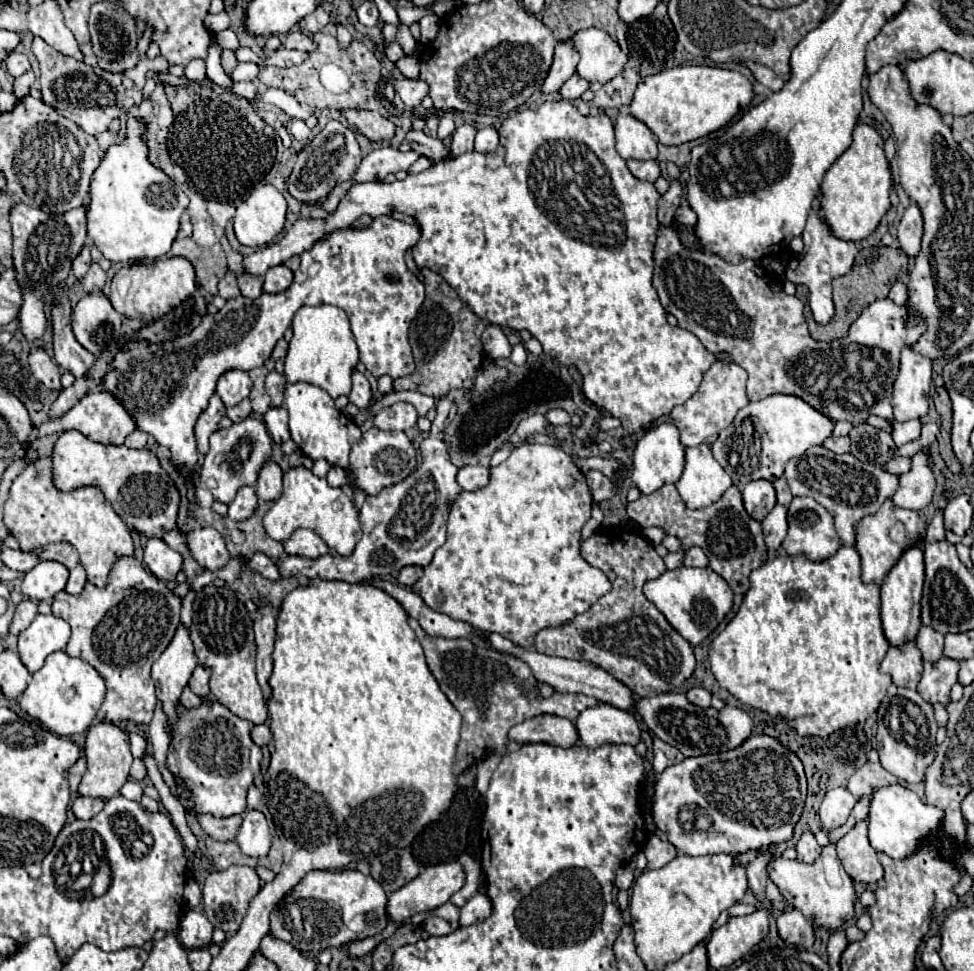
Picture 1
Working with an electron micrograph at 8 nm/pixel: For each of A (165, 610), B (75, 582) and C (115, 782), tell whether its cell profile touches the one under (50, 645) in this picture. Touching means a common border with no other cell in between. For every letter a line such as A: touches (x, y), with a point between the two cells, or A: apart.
A: touches (68, 625)
B: apart
C: apart

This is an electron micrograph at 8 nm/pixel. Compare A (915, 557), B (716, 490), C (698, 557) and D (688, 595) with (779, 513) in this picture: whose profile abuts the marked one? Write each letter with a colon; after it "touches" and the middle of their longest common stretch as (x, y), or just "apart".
A: apart
B: apart
C: apart
D: apart

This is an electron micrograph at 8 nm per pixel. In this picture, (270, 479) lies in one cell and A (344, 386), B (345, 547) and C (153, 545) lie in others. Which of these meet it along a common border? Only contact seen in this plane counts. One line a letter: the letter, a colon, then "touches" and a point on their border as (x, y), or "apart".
A: apart
B: touches (282, 488)
C: apart

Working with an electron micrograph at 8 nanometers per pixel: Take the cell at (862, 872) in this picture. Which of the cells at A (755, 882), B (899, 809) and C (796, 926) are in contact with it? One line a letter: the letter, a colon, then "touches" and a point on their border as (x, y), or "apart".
A: apart
B: touches (868, 839)
C: apart

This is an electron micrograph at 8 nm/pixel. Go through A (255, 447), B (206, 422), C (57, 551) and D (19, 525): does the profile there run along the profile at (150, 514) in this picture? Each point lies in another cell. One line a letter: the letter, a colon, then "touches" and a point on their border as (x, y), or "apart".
A: apart
B: apart
C: apart
D: touches (89, 485)

